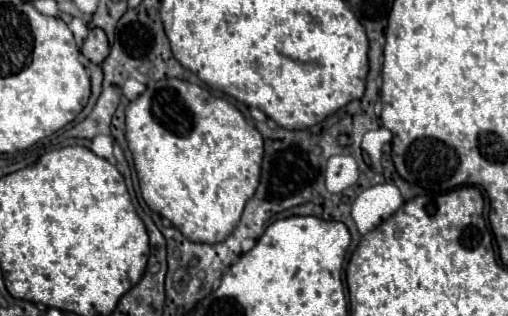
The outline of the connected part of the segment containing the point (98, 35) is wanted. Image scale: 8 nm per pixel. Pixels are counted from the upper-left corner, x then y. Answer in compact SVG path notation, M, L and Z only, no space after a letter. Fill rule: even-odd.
M90 29L90 35L84 41L82 53L92 61L92 63L102 63L108 57L110 45L108 45L108 37L102 29Z

